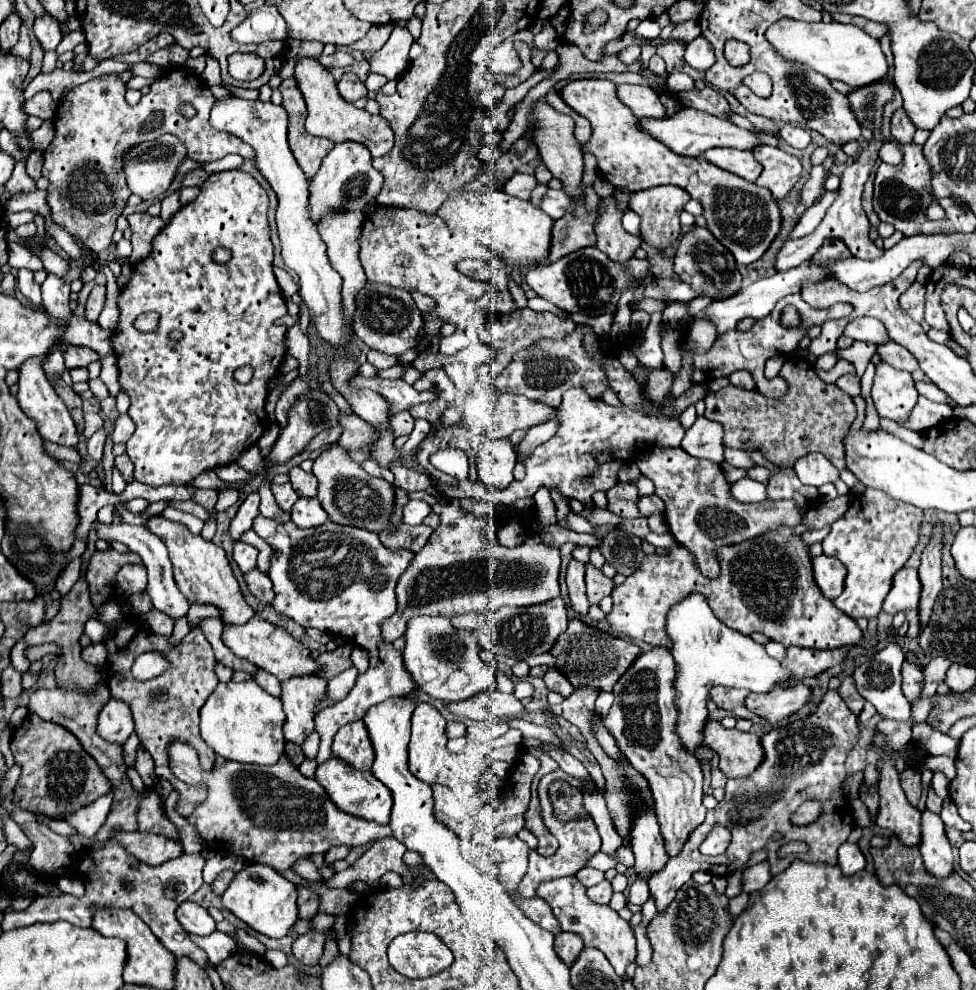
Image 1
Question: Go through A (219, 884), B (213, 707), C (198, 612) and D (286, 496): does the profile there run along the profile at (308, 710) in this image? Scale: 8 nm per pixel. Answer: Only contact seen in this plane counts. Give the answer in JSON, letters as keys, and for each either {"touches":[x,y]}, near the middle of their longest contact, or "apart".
{"A":"apart","B":{"touches":[284,718]},"C":"apart","D":"apart"}

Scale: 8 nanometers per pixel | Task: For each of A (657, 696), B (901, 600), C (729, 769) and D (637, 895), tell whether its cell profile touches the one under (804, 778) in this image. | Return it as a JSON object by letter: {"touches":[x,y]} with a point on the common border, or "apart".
{"A":{"touches":[688,835]},"B":"apart","C":{"touches":[757,766]},"D":{"touches":[649,886]}}

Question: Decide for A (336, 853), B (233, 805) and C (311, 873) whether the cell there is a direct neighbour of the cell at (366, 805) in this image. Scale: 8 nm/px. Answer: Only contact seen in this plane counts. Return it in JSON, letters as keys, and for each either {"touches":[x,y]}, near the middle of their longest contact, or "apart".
{"A":"apart","B":{"touches":[344,811]},"C":"apart"}

